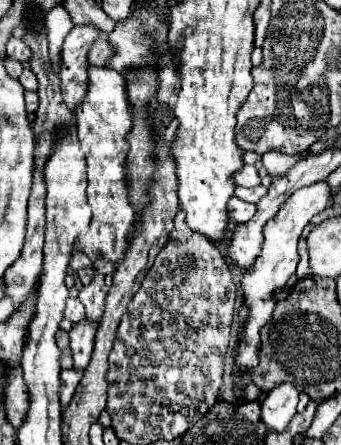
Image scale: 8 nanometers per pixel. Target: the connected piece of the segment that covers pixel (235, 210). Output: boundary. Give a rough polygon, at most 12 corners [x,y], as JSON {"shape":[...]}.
{"shape":[[234,197],[228,203],[230,219],[248,223],[256,213],[254,203]]}

